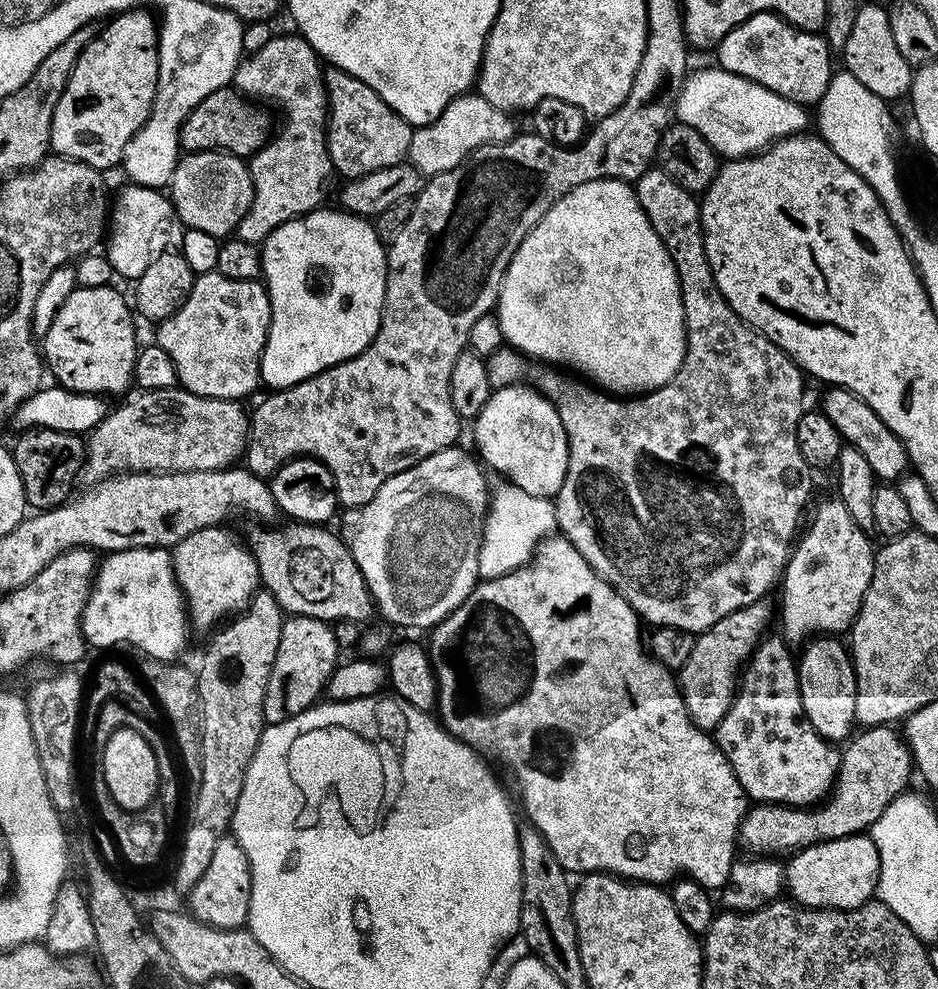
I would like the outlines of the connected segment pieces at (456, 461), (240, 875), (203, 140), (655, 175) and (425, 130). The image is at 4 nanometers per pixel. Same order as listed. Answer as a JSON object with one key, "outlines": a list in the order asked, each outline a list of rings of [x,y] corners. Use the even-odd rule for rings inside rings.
{"outlines":[[[[458,446],[451,448],[443,448],[436,451],[429,458],[423,459],[422,462],[416,463],[409,470],[400,471],[394,474],[386,482],[382,482],[382,486],[378,490],[378,494],[374,494],[374,498],[370,498],[370,502],[366,502],[357,508],[349,508],[339,517],[340,528],[338,527],[338,535],[348,549],[352,552],[354,562],[358,562],[358,570],[362,570],[362,578],[366,578],[366,586],[370,590],[374,601],[374,608],[377,613],[380,612],[392,624],[401,624],[404,628],[424,628],[430,630],[438,622],[442,622],[442,618],[446,618],[451,612],[458,607],[461,602],[470,594],[470,590],[481,579],[480,574],[480,554],[482,551],[481,542],[484,537],[484,520],[488,516],[488,502],[490,499],[490,483],[484,477],[481,463],[473,456],[459,449]]],[[[229,834],[218,838],[206,874],[202,874],[191,892],[187,893],[187,907],[195,919],[215,928],[242,928],[248,923],[251,893],[252,871],[246,858],[246,850],[242,850],[235,836]]],[[[235,87],[214,90],[214,94],[202,98],[202,102],[194,106],[180,127],[181,149],[185,153],[219,150],[228,152],[231,156],[250,158],[268,141],[273,131],[271,118],[259,106],[261,107],[259,103],[241,96]]],[[[655,166],[649,168],[646,174],[639,176],[639,178],[634,181],[634,187],[636,190],[636,197],[642,206],[642,210],[646,214],[646,218],[650,218],[650,226],[654,226],[654,234],[658,234],[658,238],[662,238],[662,246],[666,246],[666,250],[674,262],[674,270],[678,274],[678,286],[680,287],[680,293],[682,294],[684,325],[688,331],[686,354],[684,355],[684,361],[678,370],[678,374],[674,374],[674,378],[670,378],[670,382],[666,382],[666,386],[662,386],[653,392],[645,392],[637,395],[635,398],[617,398],[615,395],[609,394],[603,390],[597,390],[591,383],[585,382],[583,379],[573,378],[567,371],[557,370],[552,366],[532,366],[536,368],[532,368],[528,372],[529,361],[526,359],[524,353],[505,346],[496,351],[494,355],[487,357],[486,363],[488,366],[488,377],[490,378],[493,389],[511,388],[519,385],[521,382],[527,381],[527,383],[535,388],[541,396],[545,396],[545,398],[556,407],[558,410],[558,418],[562,418],[562,426],[566,430],[566,438],[568,439],[568,465],[566,466],[566,478],[562,482],[562,486],[559,490],[556,491],[554,497],[554,503],[556,506],[556,528],[558,529],[559,535],[567,538],[574,546],[574,550],[578,550],[578,554],[582,554],[582,558],[586,558],[586,562],[589,566],[594,569],[594,571],[596,571],[610,587],[614,590],[618,590],[618,594],[622,594],[622,598],[626,598],[626,602],[630,602],[630,606],[635,610],[636,615],[640,617],[641,621],[648,623],[649,620],[649,622],[652,623],[652,626],[659,626],[662,628],[681,628],[687,632],[699,634],[707,630],[710,626],[714,626],[714,622],[726,618],[726,614],[730,614],[739,608],[745,608],[751,604],[763,601],[765,599],[764,595],[766,595],[772,587],[775,589],[778,581],[781,579],[784,565],[788,562],[788,553],[792,551],[794,541],[798,536],[798,529],[801,527],[800,508],[806,507],[805,509],[807,509],[809,507],[808,495],[812,492],[812,476],[814,476],[813,469],[809,468],[806,458],[802,458],[802,450],[798,450],[798,438],[796,437],[798,418],[806,410],[806,404],[804,404],[804,380],[806,381],[806,376],[800,365],[797,364],[792,357],[785,354],[777,344],[767,340],[761,332],[757,332],[756,329],[751,328],[750,325],[747,324],[730,305],[728,305],[726,298],[718,290],[718,286],[714,282],[714,274],[710,270],[710,262],[706,258],[706,246],[704,245],[704,235],[702,234],[702,226],[700,225],[700,205],[697,197],[693,195],[693,193],[687,192],[682,186],[678,186],[678,182],[674,182],[674,178],[670,178],[670,174],[666,174],[661,170],[661,168]]],[[[478,92],[464,93],[451,100],[434,123],[419,125],[413,131],[407,159],[425,177],[445,173],[460,165],[474,149],[512,140],[518,132],[512,119],[509,113],[488,102]]]]}

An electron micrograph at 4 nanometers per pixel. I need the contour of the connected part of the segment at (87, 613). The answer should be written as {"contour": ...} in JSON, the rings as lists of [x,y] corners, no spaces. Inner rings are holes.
{"contour":[[[131,548],[125,552],[107,553],[99,561],[92,586],[92,593],[80,616],[80,631],[89,645],[112,648],[115,644],[133,644],[153,660],[175,661],[188,644],[190,621],[184,591],[178,586],[172,569],[172,554],[167,548]]]}

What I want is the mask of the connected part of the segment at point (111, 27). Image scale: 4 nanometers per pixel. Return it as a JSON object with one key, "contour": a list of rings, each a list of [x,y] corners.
{"contour":[[[129,10],[113,15],[82,50],[52,119],[51,151],[107,170],[121,163],[134,134],[158,103],[160,34],[155,15]]]}

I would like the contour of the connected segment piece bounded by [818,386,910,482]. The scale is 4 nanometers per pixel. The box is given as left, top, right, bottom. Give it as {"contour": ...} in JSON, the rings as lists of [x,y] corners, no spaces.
{"contour":[[[835,386],[829,387],[827,391],[818,408],[826,414],[826,418],[830,418],[830,422],[834,422],[834,430],[838,430],[841,441],[854,446],[854,450],[859,450],[865,456],[877,481],[899,481],[909,471],[910,465],[908,451],[902,446],[898,434],[894,434],[894,430],[890,430],[890,426],[886,426],[886,422],[882,422],[882,418],[878,418],[878,414],[874,414],[874,410],[870,410],[862,398],[858,398],[858,394]]]}

